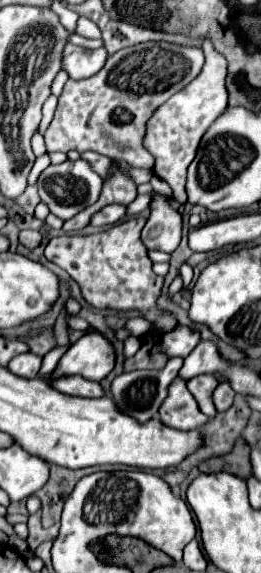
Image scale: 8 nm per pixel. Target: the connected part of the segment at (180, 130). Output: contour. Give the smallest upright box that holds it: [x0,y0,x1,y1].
[145,38,227,204]

